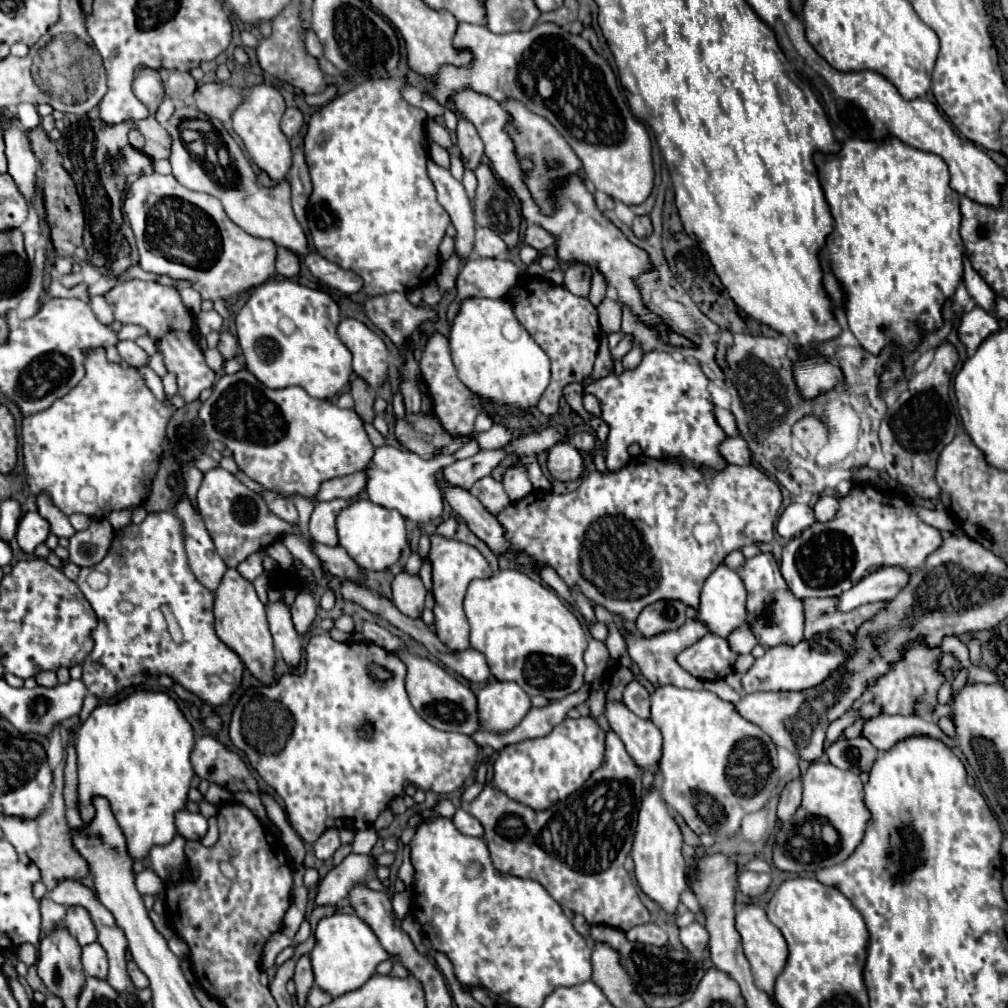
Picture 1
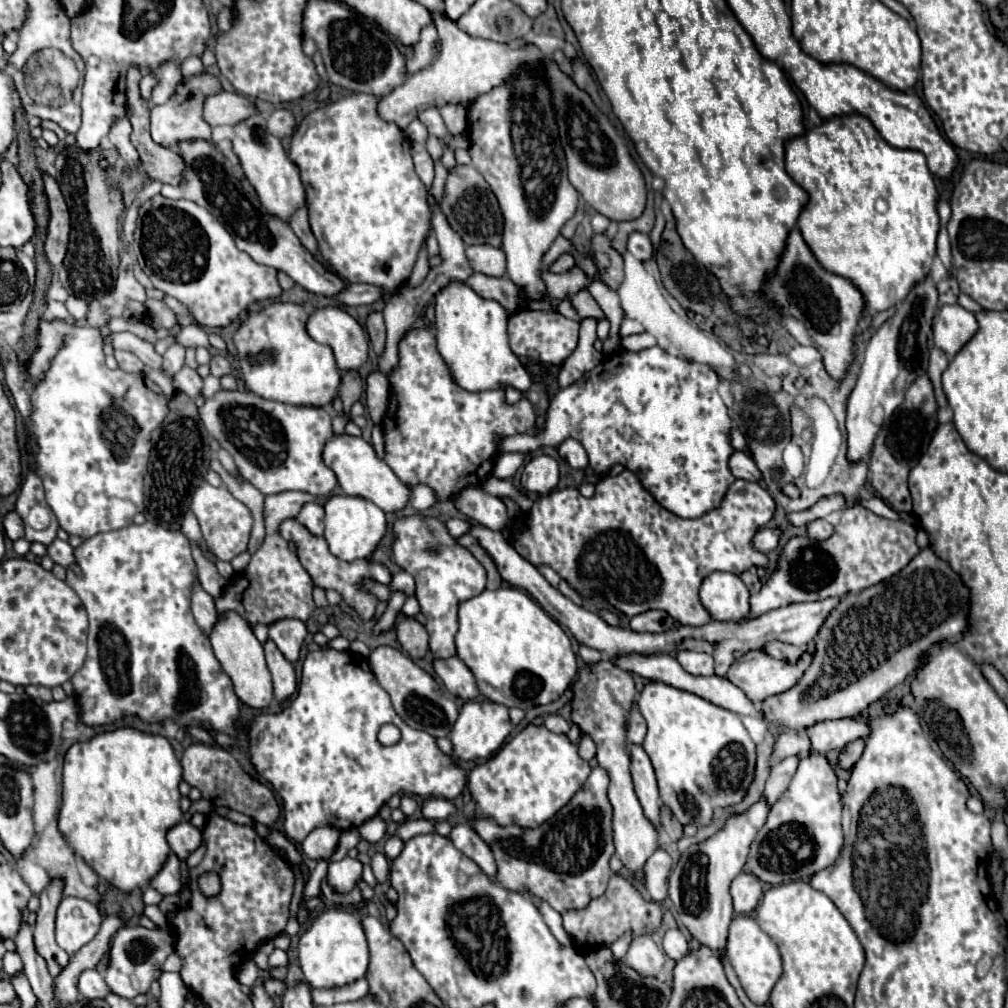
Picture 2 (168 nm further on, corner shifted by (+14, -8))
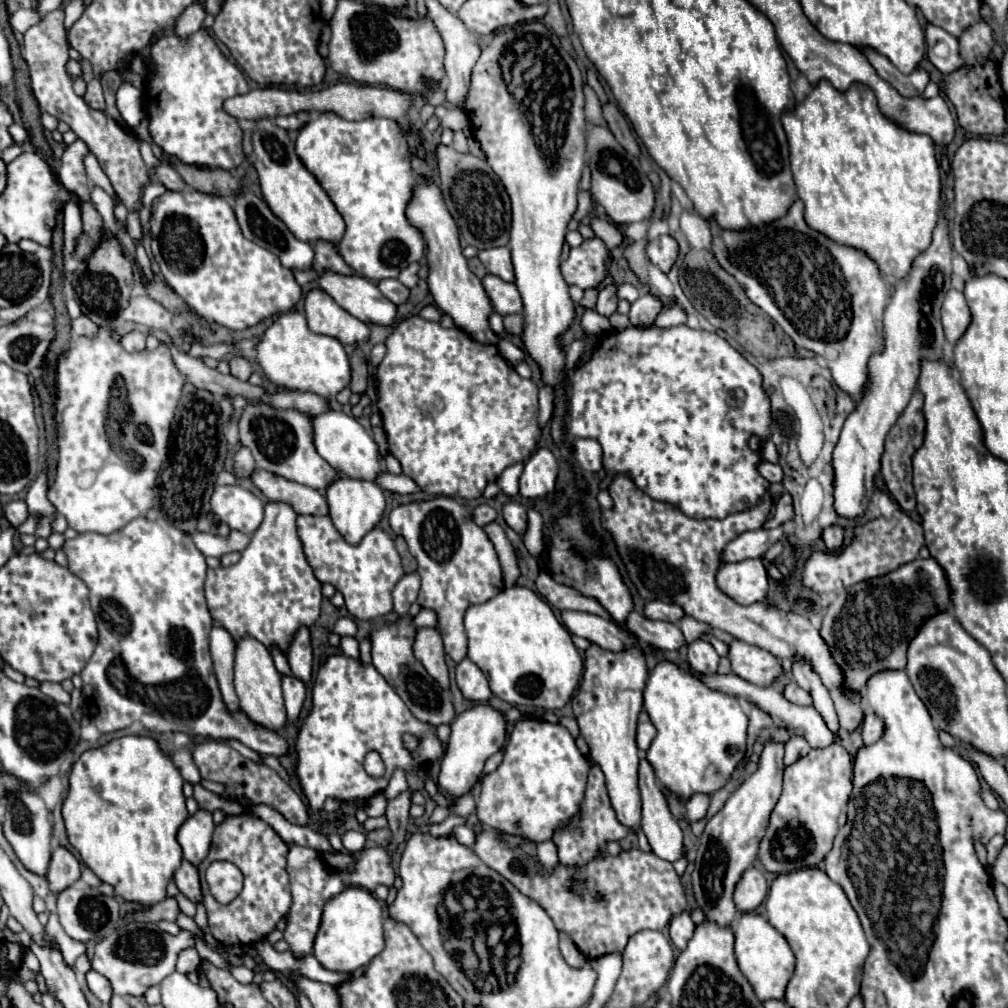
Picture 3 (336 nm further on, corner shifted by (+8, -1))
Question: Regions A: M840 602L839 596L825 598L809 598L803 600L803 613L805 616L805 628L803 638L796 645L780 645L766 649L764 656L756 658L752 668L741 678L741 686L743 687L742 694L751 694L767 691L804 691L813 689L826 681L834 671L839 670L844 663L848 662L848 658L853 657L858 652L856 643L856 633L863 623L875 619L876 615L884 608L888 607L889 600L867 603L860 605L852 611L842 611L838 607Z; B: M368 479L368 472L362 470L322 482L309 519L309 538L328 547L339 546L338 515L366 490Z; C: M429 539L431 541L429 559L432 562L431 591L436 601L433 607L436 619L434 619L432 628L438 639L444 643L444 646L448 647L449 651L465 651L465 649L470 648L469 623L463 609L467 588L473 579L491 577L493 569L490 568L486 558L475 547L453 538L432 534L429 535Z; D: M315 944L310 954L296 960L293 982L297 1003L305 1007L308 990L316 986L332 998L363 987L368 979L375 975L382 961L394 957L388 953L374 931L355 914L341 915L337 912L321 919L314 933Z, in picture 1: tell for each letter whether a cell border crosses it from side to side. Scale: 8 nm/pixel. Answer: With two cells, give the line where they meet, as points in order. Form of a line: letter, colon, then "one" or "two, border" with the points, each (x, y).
A: one
B: two, border (316, 501), (331, 500), (336, 497), (348, 498), (351, 501)
C: one
D: two, border (309, 954), (311, 970), (314, 985)

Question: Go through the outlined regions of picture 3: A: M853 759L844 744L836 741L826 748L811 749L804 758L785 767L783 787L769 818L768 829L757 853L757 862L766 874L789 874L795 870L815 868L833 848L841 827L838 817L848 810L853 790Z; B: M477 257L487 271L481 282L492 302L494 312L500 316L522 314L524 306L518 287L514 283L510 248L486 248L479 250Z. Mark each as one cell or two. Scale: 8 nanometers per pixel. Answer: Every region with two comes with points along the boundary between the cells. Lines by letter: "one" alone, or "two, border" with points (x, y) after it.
A: one
B: two, border (487, 273), (500, 278), (513, 282)

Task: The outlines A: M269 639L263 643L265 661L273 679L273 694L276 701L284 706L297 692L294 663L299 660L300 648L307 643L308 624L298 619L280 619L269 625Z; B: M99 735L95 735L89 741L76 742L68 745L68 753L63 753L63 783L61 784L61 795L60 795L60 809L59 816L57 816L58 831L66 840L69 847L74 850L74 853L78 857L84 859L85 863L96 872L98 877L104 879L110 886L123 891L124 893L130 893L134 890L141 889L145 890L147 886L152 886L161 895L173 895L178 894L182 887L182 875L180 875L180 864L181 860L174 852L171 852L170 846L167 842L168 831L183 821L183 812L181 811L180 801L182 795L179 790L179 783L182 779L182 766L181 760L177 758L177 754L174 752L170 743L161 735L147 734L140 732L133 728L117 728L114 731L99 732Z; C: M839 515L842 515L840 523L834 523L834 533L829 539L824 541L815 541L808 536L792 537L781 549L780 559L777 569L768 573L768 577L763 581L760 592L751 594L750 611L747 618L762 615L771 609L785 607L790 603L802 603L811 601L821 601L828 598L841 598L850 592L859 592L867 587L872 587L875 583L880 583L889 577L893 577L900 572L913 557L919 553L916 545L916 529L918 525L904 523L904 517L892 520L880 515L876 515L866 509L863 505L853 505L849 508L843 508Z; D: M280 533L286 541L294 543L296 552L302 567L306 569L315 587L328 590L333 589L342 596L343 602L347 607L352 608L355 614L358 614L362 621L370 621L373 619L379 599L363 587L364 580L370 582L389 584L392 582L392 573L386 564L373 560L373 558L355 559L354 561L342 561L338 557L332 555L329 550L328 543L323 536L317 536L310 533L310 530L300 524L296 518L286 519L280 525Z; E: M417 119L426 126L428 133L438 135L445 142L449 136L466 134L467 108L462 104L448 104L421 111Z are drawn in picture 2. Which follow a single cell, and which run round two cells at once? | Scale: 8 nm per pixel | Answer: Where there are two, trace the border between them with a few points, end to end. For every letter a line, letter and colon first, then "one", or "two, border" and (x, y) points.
A: two, border (269, 639), (274, 643), (279, 652), (293, 663)
B: two, border (170, 851), (165, 863), (149, 881), (149, 885)
C: one
D: one
E: two, border (439, 108), (439, 114), (449, 135)

